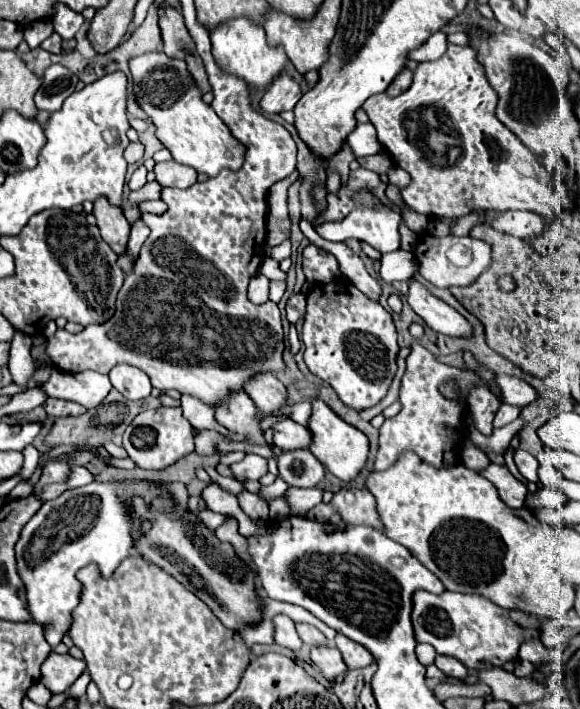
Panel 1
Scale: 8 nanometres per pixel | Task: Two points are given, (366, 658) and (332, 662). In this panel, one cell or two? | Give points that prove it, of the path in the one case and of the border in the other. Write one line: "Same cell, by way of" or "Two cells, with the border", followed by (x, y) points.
Two cells, with the border (334, 644), (340, 650), (343, 662), (346, 662), (346, 665), (348, 666), (349, 670)

